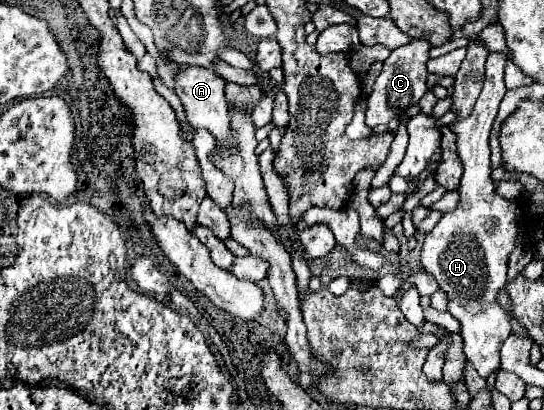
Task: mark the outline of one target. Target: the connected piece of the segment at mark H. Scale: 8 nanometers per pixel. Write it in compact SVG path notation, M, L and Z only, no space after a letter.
M491 53L487 57L487 71L481 95L469 115L453 127L457 135L457 149L465 167L459 185L459 205L441 217L437 227L425 237L421 249L421 267L427 275L435 277L439 289L449 297L447 311L459 321L463 337L463 353L477 373L487 379L499 373L499 349L511 333L511 317L499 305L497 293L507 281L507 259L511 251L521 243L523 215L517 203L503 199L495 193L489 167L489 133L499 111L499 103L505 95L503 65L505 55Z

